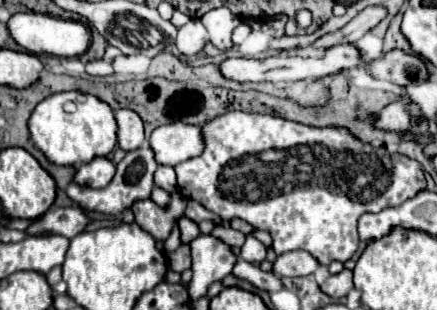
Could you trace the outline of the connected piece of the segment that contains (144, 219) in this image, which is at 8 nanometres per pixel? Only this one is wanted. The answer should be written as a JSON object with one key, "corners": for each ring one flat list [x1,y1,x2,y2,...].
{"corners":[[174,191,174,197,172,197,172,205,168,209,162,209,158,207,154,201,146,199,146,201,138,201,138,205,134,205,134,217,136,217,136,223,146,231,150,233,156,241,166,241,168,235,172,233,174,229,174,223,176,219,182,215,184,211,184,197,180,201,180,193]]}

